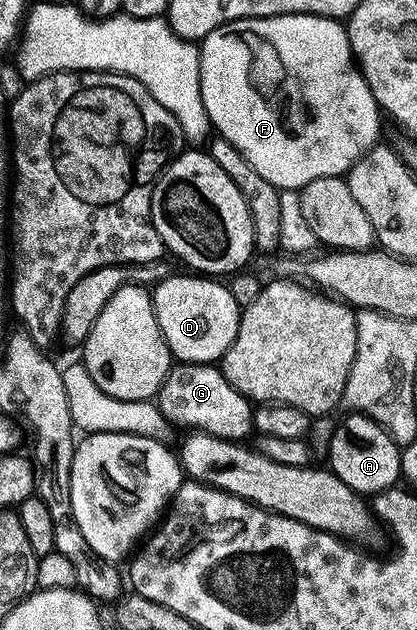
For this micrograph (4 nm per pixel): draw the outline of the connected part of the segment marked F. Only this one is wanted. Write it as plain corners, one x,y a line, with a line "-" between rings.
273,16
269,20
236,20
225,24
222,28
216,28
214,32
204,37
205,44
200,45
201,51
201,80
202,98
206,112
210,116
210,122
220,139
231,142
251,166
271,186
275,186
281,192
301,192
313,182
320,179
335,179
348,177
349,171
361,161
372,148
378,147
381,136
381,119
383,113
377,106
377,99
371,94
371,90
365,81
365,75
357,67
353,59
349,33
344,23
336,20
328,20
326,16

